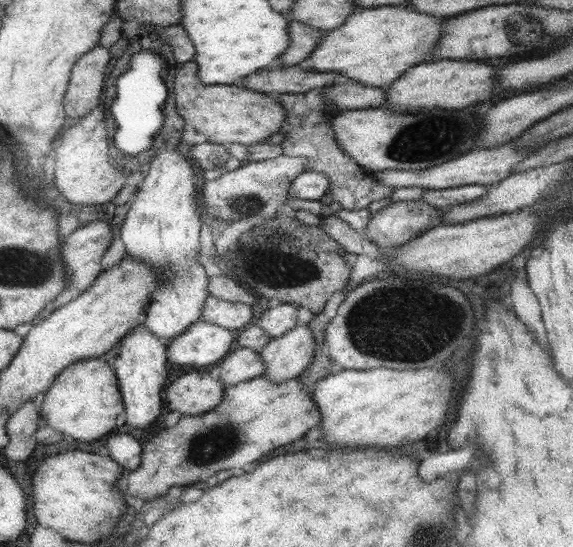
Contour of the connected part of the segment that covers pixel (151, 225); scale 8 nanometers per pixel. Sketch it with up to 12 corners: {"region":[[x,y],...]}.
{"region":[[162,148],[119,236],[164,269],[143,321],[163,342],[200,319],[196,170]]}

